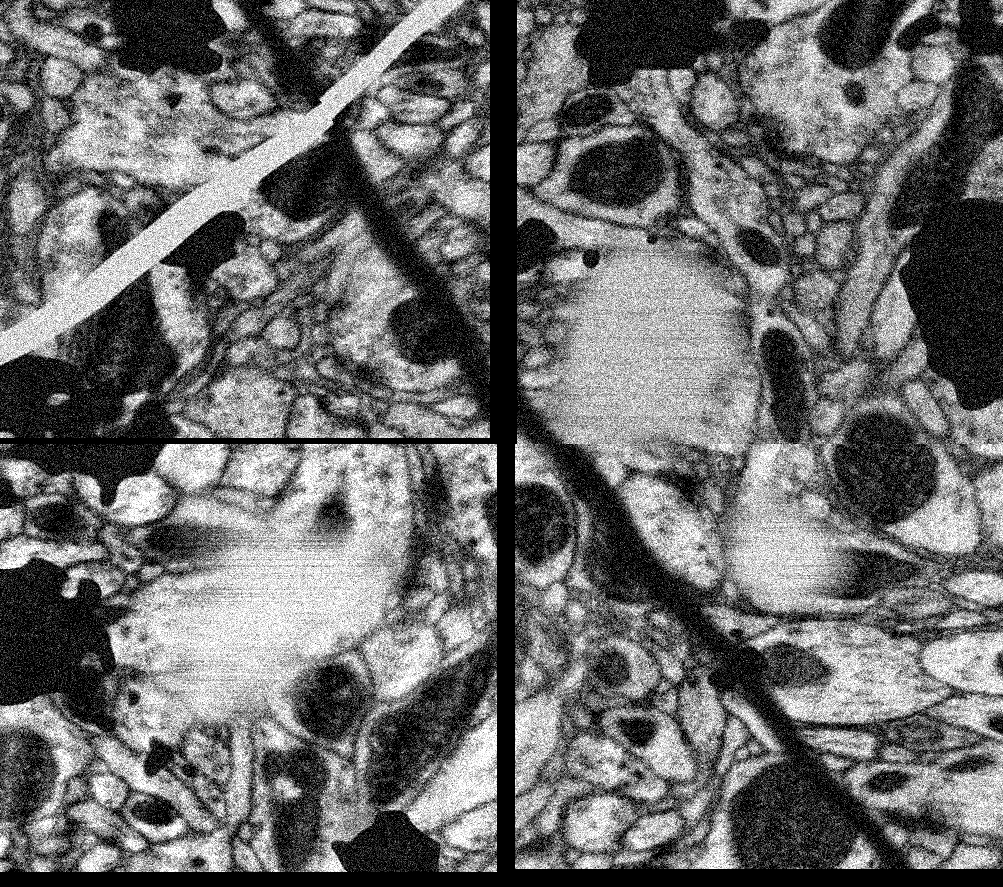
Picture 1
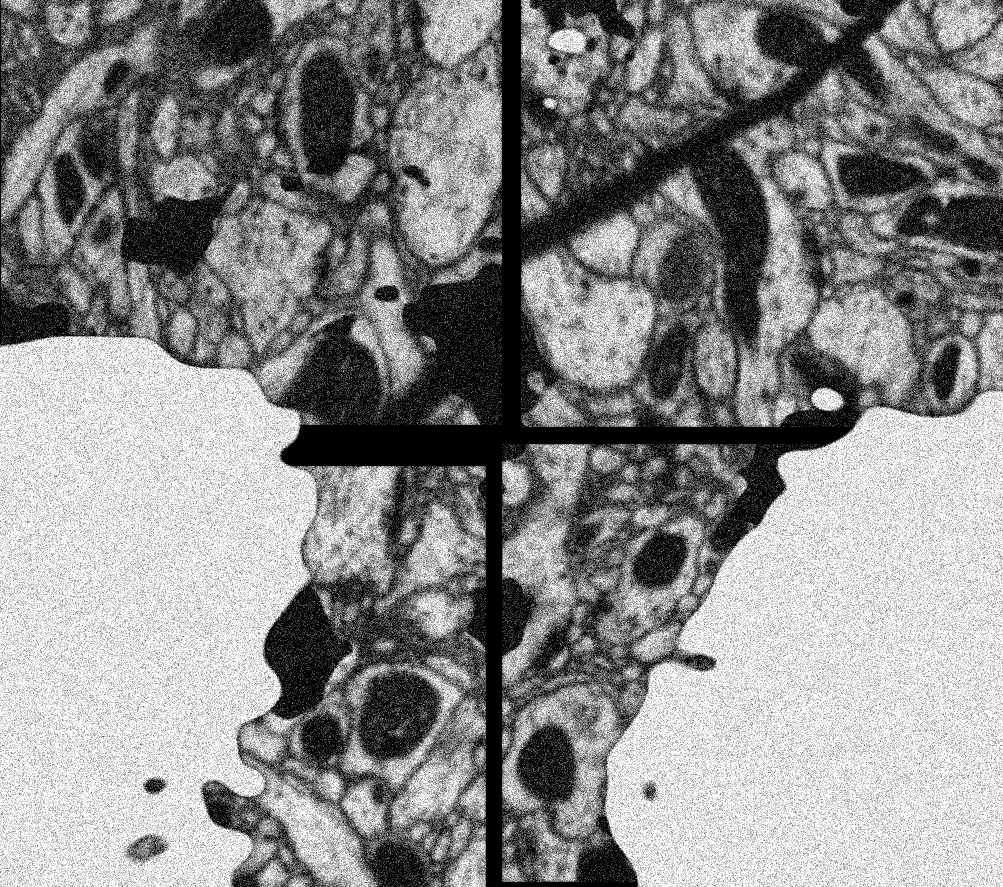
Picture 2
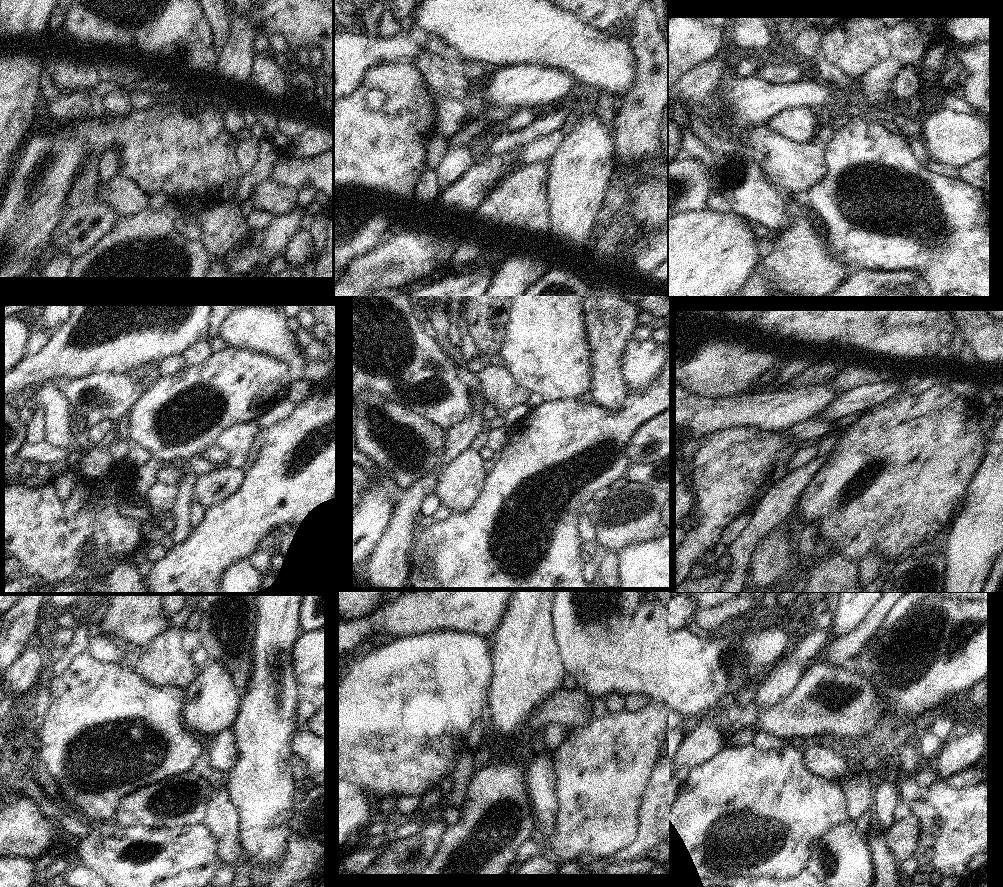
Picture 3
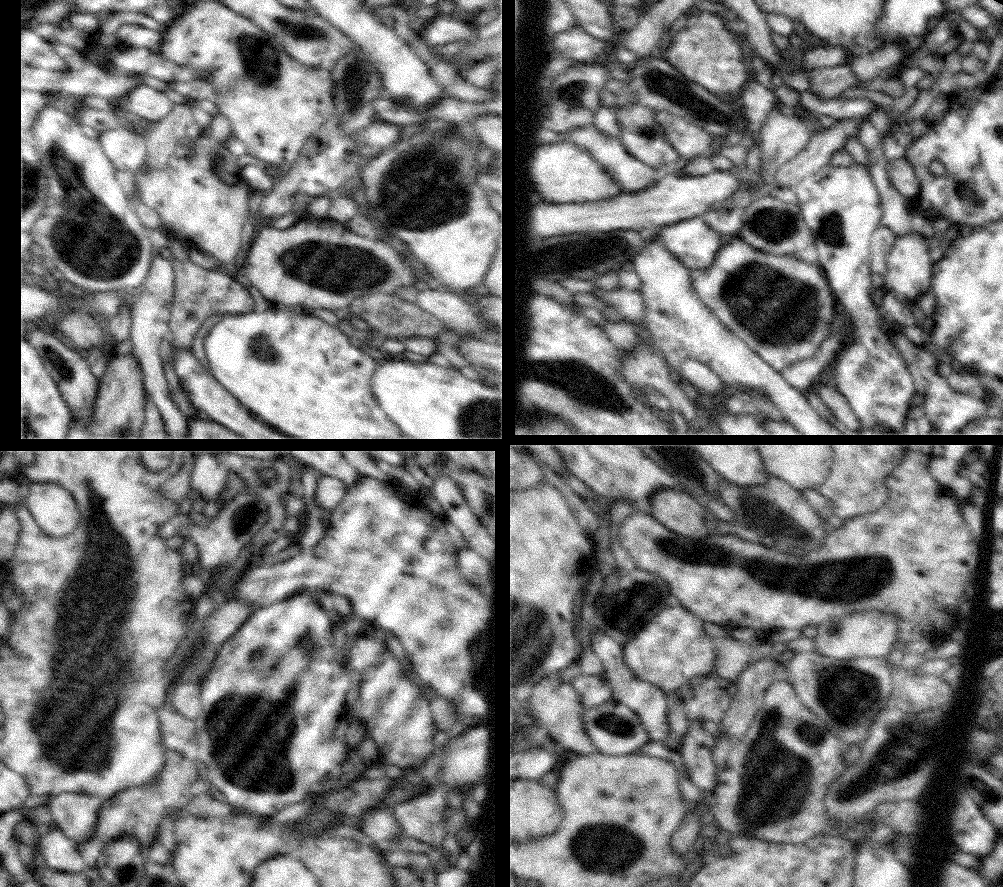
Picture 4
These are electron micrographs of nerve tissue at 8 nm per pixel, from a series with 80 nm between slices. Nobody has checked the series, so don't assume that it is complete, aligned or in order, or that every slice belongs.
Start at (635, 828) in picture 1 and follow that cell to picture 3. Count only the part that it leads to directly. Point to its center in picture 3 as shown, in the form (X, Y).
(466, 195)

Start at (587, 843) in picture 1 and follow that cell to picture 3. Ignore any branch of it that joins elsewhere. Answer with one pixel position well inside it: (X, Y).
(521, 195)

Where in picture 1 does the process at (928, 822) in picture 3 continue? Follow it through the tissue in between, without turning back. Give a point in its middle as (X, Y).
(844, 206)

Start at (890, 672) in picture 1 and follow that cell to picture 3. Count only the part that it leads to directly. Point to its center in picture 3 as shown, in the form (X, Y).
(398, 719)

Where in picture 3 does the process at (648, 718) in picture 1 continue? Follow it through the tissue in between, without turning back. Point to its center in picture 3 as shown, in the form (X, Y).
(580, 170)

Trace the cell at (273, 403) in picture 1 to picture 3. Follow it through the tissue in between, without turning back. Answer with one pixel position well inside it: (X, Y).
(997, 341)

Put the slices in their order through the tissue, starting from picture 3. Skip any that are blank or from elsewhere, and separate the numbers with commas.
3, 2, 4, 1

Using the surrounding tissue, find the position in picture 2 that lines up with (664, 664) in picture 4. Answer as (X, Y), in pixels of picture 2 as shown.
(877, 325)

